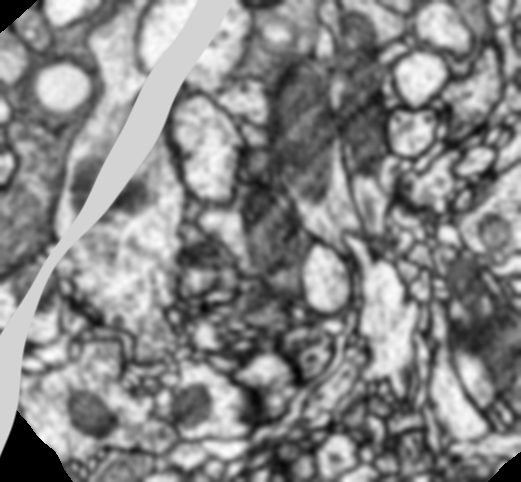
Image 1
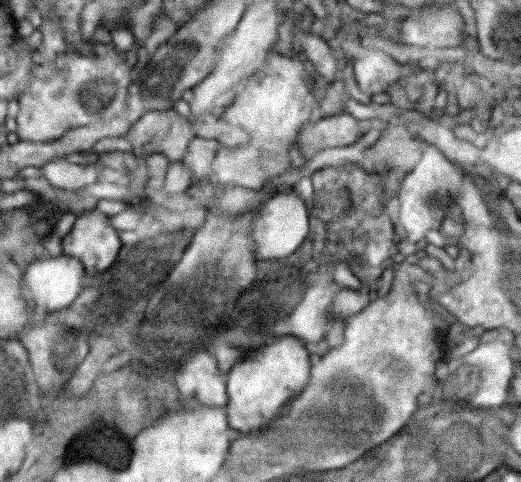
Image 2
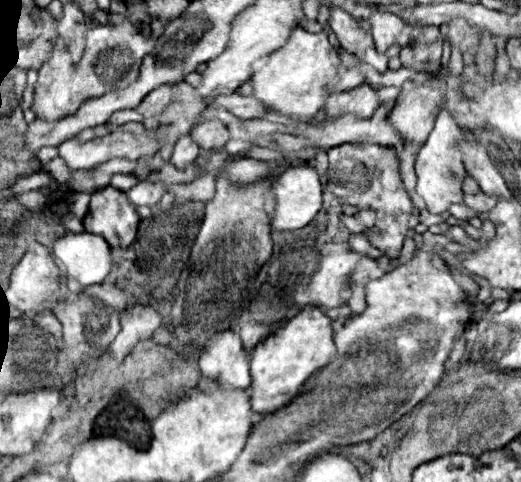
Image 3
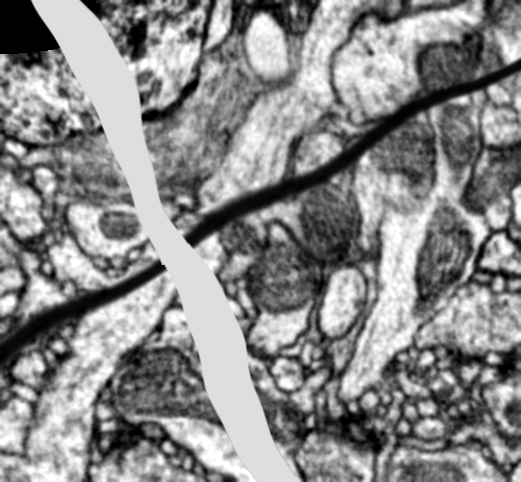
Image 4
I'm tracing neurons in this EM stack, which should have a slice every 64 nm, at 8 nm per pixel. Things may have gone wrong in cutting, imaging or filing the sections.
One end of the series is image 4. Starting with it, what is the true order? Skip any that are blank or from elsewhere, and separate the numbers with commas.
4, 1, 2, 3

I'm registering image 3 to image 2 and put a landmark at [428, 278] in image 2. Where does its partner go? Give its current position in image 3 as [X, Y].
[453, 246]

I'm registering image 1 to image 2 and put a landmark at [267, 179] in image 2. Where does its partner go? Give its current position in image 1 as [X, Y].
[363, 304]

